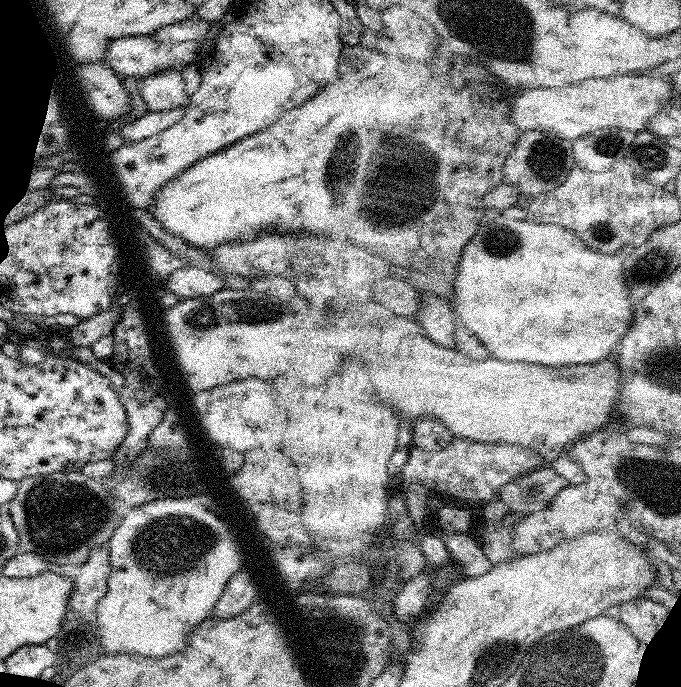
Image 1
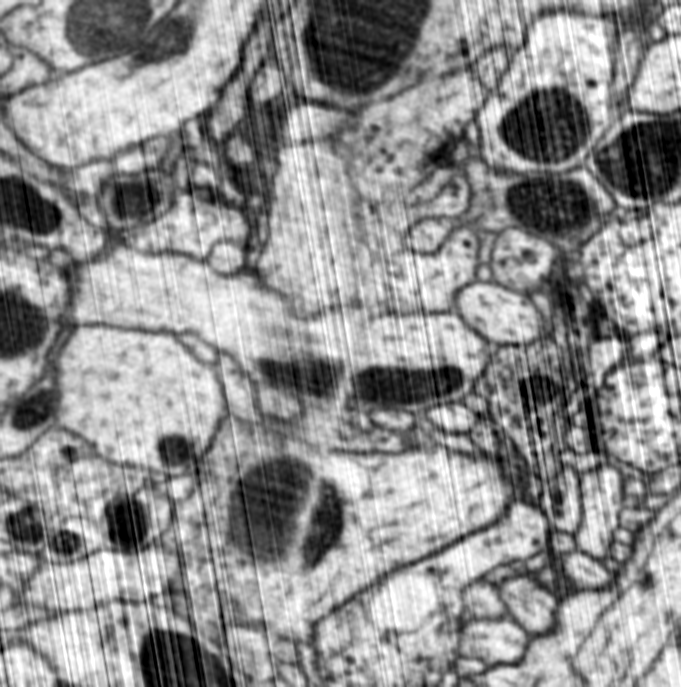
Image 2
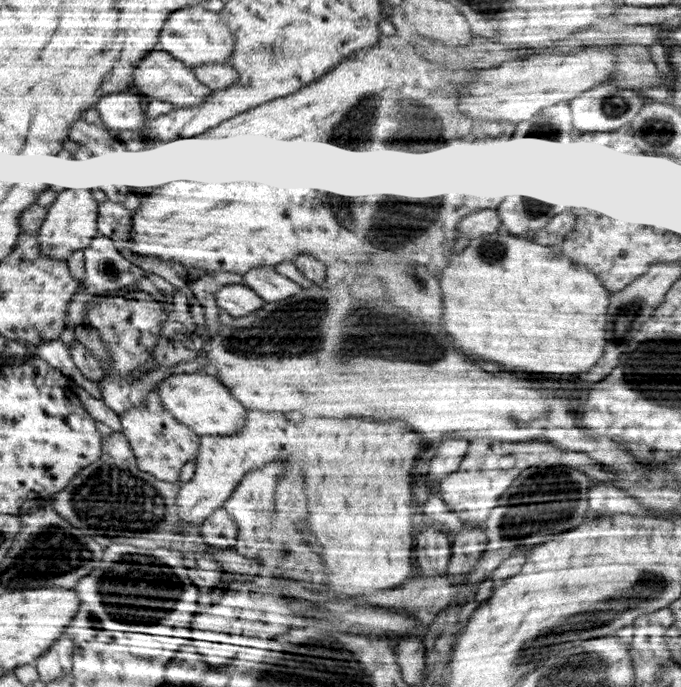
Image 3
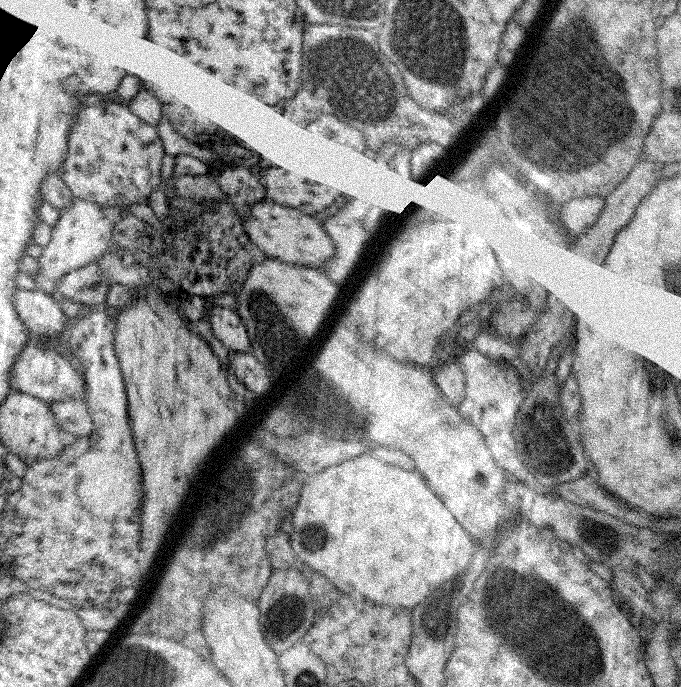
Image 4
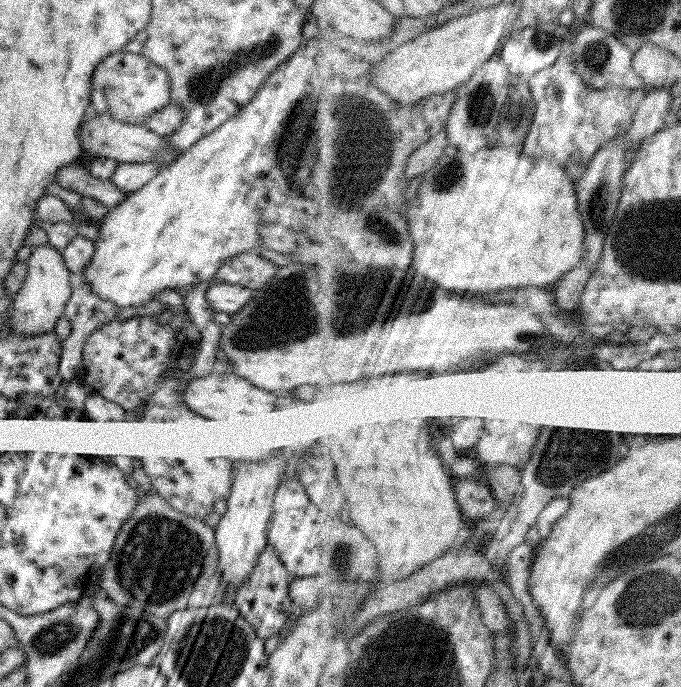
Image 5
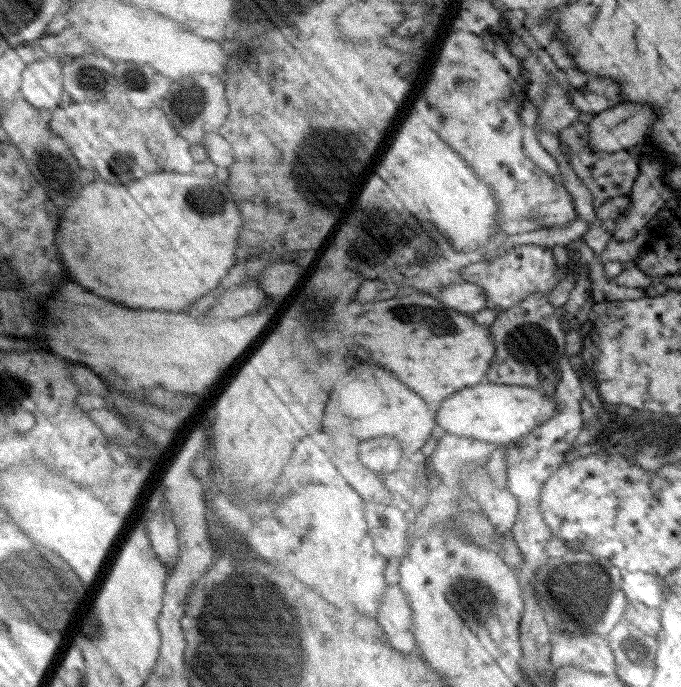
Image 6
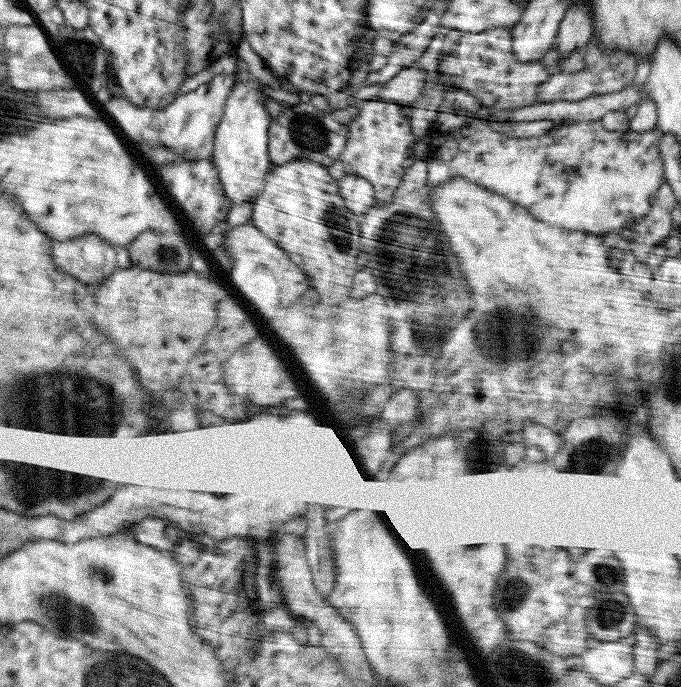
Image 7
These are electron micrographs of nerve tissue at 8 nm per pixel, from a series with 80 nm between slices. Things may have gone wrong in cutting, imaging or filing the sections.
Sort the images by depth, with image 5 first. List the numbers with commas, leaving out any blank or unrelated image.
5, 3, 4, 2, 1, 6, 7

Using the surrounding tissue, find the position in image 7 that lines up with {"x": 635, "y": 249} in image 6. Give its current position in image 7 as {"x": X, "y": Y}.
{"x": 403, "y": 34}

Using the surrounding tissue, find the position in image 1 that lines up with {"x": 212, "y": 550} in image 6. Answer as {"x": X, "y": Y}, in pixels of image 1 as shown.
{"x": 370, "y": 590}

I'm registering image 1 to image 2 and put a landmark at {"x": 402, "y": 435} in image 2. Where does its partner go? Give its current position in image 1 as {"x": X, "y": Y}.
{"x": 254, "y": 263}

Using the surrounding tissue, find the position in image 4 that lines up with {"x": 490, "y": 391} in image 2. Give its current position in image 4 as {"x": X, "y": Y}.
{"x": 220, "y": 278}

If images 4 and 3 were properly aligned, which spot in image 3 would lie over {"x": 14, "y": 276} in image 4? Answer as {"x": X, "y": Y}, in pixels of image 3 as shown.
{"x": 69, "y": 108}

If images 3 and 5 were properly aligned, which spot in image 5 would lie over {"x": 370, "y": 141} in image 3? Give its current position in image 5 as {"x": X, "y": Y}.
{"x": 318, "y": 145}

